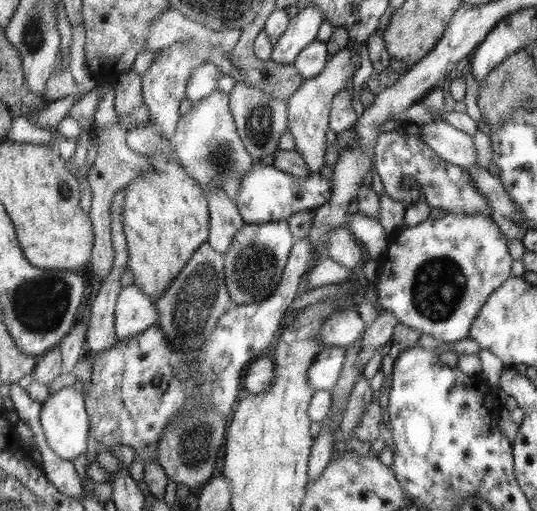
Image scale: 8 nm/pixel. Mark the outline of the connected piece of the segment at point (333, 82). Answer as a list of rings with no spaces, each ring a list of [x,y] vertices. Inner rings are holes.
[[[347,47],[337,54],[331,54],[325,67],[315,77],[304,80],[304,83],[295,90],[288,101],[288,105],[290,105],[288,131],[293,134],[295,139],[294,150],[303,156],[312,173],[319,173],[325,164],[324,157],[328,146],[325,133],[329,128],[328,123],[333,99],[335,99],[335,94],[345,87],[346,81],[355,69],[355,60],[353,60],[355,53],[355,49]]]

